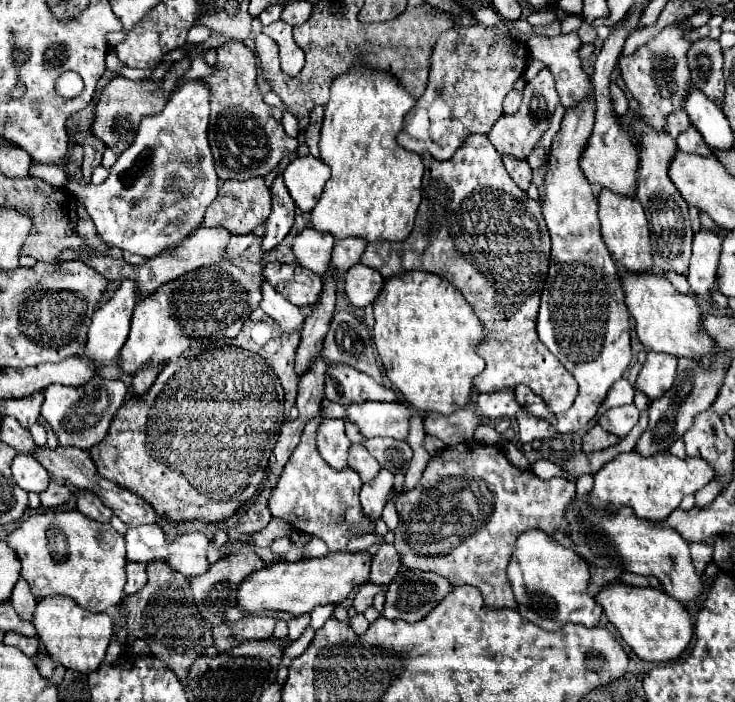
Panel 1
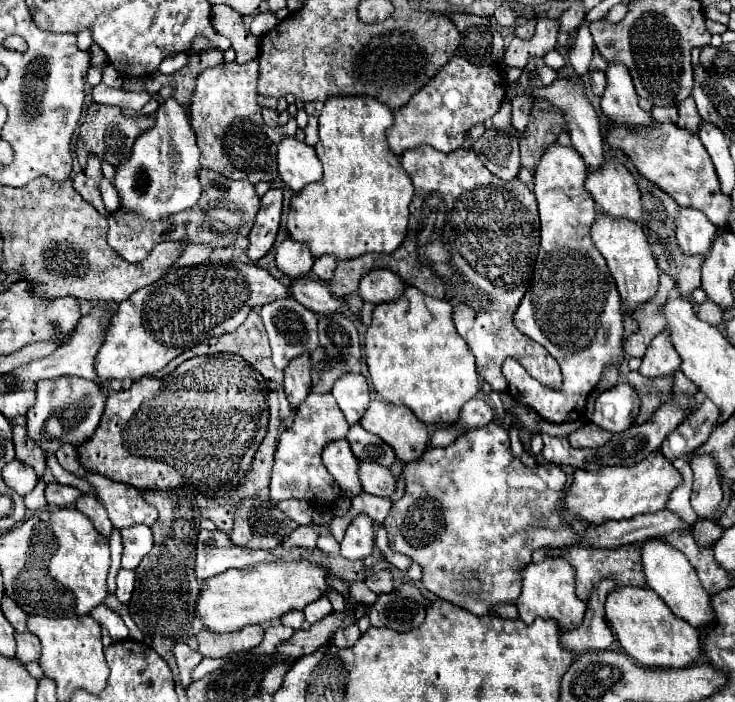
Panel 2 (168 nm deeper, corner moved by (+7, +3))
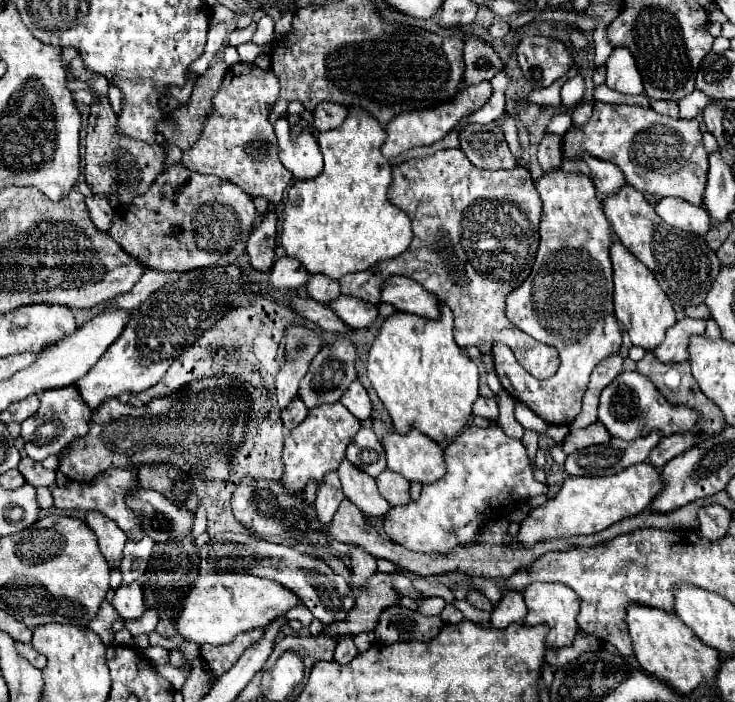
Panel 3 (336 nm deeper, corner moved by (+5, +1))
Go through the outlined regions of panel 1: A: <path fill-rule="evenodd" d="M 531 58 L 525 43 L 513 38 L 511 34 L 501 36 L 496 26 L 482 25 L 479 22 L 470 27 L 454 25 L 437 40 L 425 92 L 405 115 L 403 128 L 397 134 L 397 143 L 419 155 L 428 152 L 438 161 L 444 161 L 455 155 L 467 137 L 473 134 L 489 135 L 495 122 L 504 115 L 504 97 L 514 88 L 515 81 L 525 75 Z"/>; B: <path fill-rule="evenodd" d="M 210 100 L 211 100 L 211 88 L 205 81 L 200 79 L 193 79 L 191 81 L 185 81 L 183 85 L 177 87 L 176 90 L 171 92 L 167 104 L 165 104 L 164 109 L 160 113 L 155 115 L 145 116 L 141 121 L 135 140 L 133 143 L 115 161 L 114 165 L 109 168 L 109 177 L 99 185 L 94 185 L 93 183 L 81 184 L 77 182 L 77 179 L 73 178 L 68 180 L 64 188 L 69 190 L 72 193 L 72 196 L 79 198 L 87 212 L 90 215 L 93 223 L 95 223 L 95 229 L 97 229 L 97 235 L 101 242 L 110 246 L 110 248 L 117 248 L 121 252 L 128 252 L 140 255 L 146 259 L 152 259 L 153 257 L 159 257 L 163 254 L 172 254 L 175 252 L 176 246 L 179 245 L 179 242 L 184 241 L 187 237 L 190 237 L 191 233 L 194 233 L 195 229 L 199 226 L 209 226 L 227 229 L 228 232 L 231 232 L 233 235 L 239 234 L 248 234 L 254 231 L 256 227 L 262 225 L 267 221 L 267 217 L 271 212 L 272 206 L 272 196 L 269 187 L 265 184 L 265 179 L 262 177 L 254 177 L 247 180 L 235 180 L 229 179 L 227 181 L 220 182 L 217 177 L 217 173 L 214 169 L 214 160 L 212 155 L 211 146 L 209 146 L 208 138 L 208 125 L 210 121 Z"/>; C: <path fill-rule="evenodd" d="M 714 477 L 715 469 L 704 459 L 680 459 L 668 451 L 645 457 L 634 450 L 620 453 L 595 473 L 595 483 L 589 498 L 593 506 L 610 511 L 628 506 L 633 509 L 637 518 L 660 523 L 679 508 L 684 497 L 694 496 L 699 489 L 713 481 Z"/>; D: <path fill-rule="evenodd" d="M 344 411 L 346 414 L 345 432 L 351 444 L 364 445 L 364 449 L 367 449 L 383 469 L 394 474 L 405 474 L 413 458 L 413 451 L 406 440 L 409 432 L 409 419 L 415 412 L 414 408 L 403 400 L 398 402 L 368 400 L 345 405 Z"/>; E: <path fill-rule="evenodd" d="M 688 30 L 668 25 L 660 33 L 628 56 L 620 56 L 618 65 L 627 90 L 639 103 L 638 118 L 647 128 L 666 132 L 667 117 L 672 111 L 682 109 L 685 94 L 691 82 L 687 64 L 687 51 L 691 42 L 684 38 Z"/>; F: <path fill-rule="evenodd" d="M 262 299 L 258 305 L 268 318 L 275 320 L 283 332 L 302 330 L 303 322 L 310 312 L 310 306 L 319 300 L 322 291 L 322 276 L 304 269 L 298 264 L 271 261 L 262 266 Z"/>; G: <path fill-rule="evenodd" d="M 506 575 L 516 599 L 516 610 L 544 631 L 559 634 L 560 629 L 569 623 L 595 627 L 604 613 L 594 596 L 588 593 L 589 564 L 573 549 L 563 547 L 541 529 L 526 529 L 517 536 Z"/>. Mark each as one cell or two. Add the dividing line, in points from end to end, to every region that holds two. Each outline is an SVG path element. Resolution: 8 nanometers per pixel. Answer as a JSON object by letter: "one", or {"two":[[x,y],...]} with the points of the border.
{"A":"one","B":{"two":[[220,182],[216,197],[204,212],[202,225]]},"C":"one","D":{"two":[[345,423],[352,424],[367,438],[388,436],[405,440]]},"E":"one","F":{"two":[[264,280],[293,304],[301,307],[309,306]]},"G":"one"}

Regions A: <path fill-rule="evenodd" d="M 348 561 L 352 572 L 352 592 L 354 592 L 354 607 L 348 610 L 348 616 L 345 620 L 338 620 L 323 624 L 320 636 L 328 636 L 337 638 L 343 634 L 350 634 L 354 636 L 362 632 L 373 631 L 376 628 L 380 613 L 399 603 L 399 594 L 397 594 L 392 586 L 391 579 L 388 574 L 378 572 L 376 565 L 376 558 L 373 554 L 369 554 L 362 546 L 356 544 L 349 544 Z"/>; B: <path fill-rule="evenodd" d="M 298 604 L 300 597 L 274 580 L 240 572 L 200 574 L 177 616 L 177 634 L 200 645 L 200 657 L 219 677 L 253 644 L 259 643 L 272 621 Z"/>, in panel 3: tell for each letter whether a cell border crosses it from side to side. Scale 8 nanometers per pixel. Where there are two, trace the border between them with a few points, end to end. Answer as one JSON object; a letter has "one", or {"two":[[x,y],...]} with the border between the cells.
{"A":{"two":[[377,571],[365,584],[352,585]]},"B":{"two":[[264,631],[260,628],[248,629],[226,643],[204,642],[200,645]]}}

